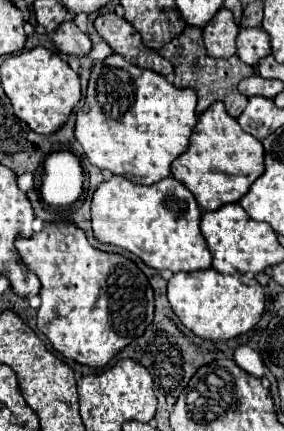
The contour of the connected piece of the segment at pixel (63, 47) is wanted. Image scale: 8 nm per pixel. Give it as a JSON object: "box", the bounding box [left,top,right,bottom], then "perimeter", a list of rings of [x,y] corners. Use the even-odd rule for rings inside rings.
{"box":[52,20,92,56],"perimeter":[[[72,20],[58,26],[58,30],[52,34],[52,42],[58,52],[68,56],[86,56],[92,50],[90,38]]]}

